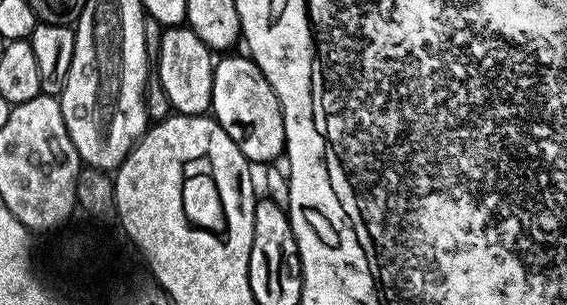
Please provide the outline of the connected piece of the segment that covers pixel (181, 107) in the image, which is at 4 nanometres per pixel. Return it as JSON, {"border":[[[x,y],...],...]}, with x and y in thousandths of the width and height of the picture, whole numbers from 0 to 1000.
{"border":[[[332,85],[295,89],[286,105],[282,174],[275,187],[275,256],[289,279],[289,305],[296,305],[302,354],[316,377],[360,377],[370,364],[374,331],[374,252],[381,193],[370,154],[346,121],[346,108]]]}

